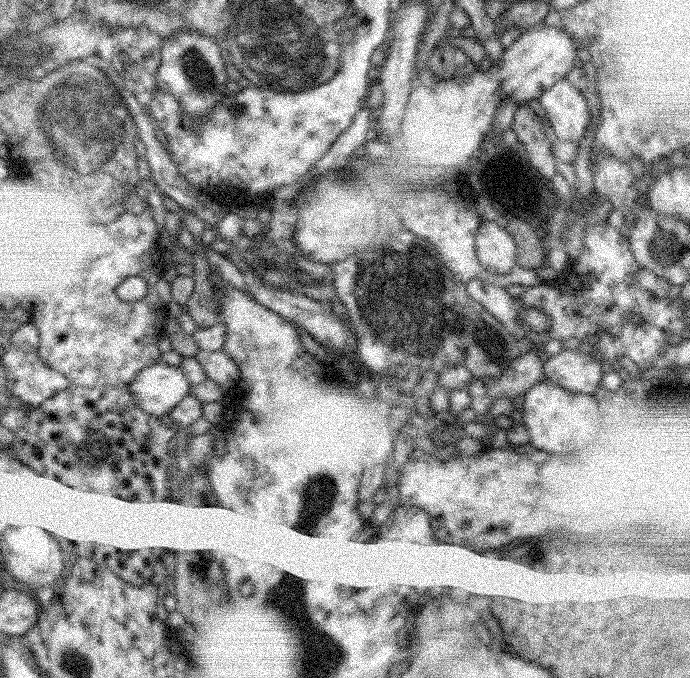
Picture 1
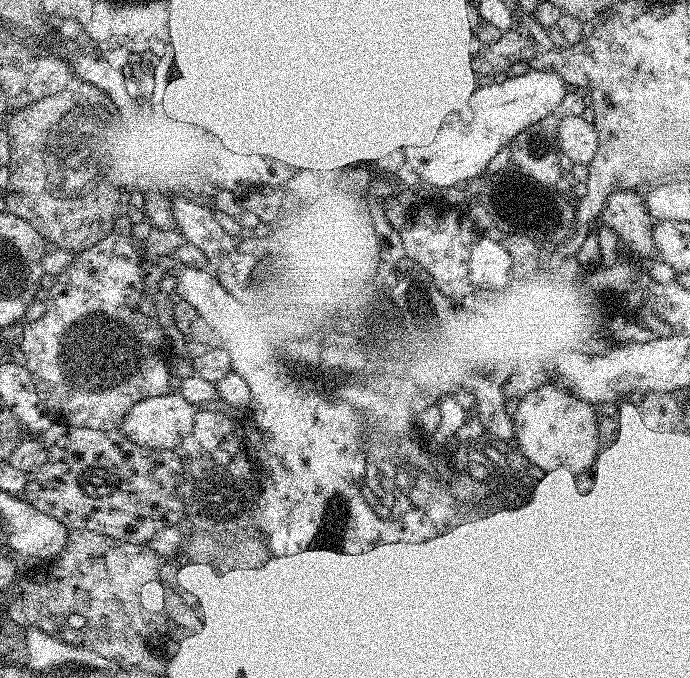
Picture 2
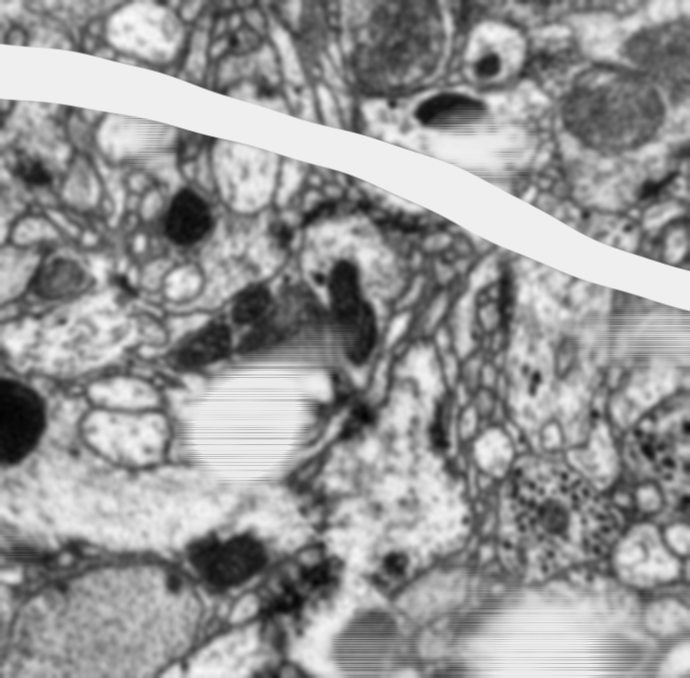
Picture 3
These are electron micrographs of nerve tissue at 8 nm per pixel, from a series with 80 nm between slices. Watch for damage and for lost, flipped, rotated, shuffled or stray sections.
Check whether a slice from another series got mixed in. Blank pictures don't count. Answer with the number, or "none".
none

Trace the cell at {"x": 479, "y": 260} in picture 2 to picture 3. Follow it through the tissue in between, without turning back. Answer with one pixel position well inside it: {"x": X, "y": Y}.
{"x": 183, "y": 283}

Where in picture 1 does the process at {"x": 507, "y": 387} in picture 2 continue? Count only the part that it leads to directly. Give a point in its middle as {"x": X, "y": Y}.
{"x": 528, "y": 369}

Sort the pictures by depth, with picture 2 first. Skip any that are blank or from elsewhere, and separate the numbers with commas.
2, 1, 3

